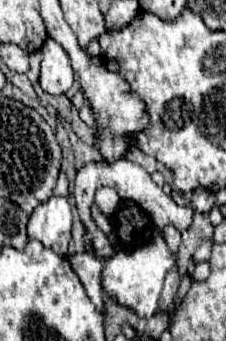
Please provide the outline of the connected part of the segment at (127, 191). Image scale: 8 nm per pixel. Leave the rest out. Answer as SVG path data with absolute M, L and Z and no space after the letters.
M118 159L118 161L90 161L86 163L84 167L78 169L76 173L76 179L74 179L74 199L76 199L76 209L78 209L78 217L84 225L84 245L86 249L92 249L100 259L108 259L110 255L114 255L114 247L110 245L108 237L103 233L103 231L96 225L95 221L91 215L91 206L94 203L94 193L96 189L100 187L112 187L116 189L124 199L134 199L152 219L152 223L162 229L166 225L174 225L178 231L186 231L192 223L192 209L190 207L178 207L168 195L164 195L164 191L150 179L150 173L130 161L130 159Z

